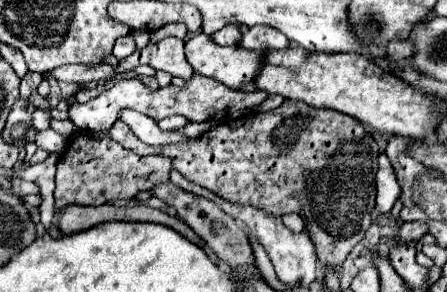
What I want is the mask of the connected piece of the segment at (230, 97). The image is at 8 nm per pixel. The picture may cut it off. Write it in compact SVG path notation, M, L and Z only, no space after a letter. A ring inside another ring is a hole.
M192 75L192 81L188 81L188 87L160 87L158 91L150 91L142 81L134 79L134 81L120 81L116 83L112 89L104 91L102 95L98 95L96 99L80 105L80 103L74 103L68 113L70 113L70 121L80 127L80 129L92 129L92 131L98 131L98 125L114 125L116 121L116 113L120 113L122 109L134 109L134 111L140 111L152 119L164 119L168 115L184 115L188 117L190 121L208 121L212 119L214 115L218 115L220 111L238 111L238 109L246 109L246 107L256 107L260 105L264 99L268 97L268 93L265 91L241 91L228 89L226 85L222 85L220 81L216 79L210 79L210 77L202 77L202 75Z

